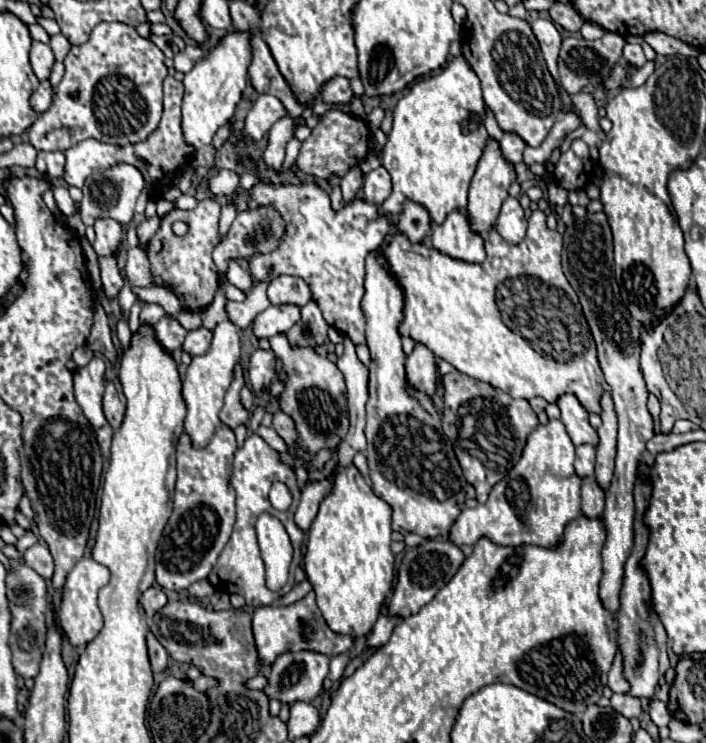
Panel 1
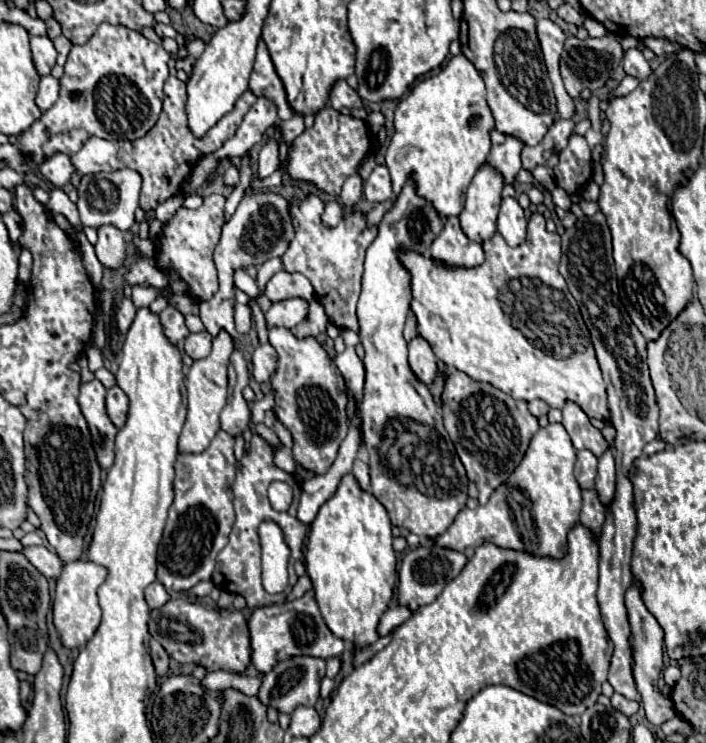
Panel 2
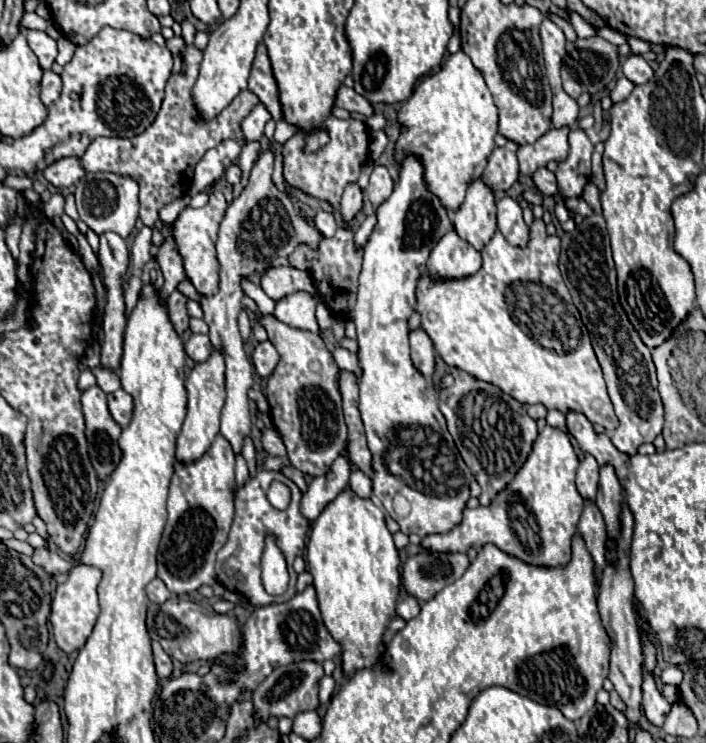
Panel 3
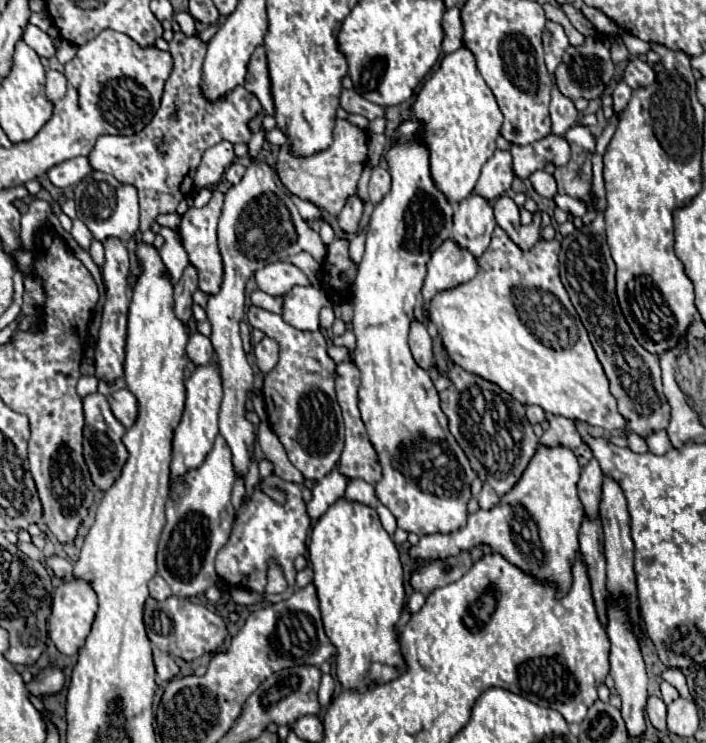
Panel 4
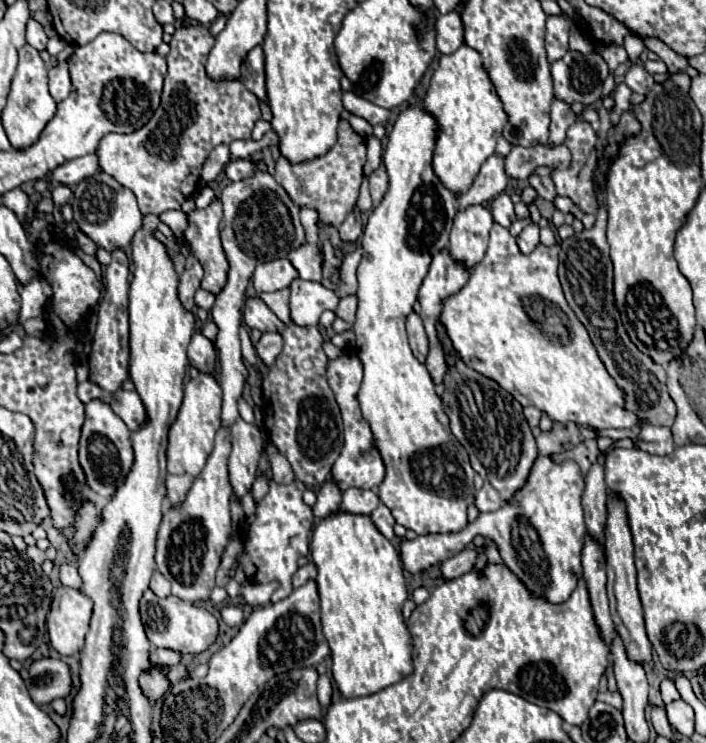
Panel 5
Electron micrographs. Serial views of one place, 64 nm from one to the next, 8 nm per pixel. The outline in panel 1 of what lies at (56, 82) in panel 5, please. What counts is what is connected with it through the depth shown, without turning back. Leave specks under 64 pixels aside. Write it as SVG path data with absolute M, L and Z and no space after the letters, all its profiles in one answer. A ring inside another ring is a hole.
M42 80L42 82L40 82L40 86L36 88L36 92L34 92L34 94L32 94L32 98L30 98L32 108L34 108L38 114L46 112L46 110L50 108L50 104L52 104L52 94L54 94L52 84L50 84L48 80Z

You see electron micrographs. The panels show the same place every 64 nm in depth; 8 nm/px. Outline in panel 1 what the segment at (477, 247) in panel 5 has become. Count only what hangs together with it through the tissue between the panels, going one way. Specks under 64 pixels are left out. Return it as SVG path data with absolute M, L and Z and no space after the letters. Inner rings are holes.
M488 140L488 146L484 150L484 156L480 158L480 164L476 168L476 174L470 182L470 190L468 190L468 206L466 206L466 216L470 220L470 230L476 234L484 234L490 232L496 224L500 206L504 202L504 198L508 196L508 186L516 180L516 172L514 168L500 156L498 150L498 142L496 140Z

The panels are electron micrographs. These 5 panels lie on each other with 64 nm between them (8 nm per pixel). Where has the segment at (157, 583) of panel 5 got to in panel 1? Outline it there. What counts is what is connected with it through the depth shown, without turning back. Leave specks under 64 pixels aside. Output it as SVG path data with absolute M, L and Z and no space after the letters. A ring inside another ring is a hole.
M150 586L144 594L142 594L142 606L148 614L148 618L152 618L164 604L166 604L166 594L158 588L158 586Z

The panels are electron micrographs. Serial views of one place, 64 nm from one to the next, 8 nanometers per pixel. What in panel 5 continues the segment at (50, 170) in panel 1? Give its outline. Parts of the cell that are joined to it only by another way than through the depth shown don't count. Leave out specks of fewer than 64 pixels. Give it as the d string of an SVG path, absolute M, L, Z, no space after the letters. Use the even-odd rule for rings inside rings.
M88 154L88 156L70 160L68 164L62 164L60 168L56 168L52 172L52 180L60 182L60 184L66 184L66 186L72 186L72 184L78 184L84 178L96 176L98 172L102 172L102 168L98 164L98 156Z

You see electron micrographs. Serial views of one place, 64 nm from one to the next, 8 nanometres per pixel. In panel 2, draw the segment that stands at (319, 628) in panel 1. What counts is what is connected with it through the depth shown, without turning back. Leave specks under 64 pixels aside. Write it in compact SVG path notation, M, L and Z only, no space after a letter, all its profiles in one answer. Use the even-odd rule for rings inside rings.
M308 590L302 598L296 598L292 602L256 608L248 620L248 630L252 650L250 660L260 674L270 672L280 660L288 660L294 656L320 656L322 660L328 660L340 656L344 650L344 640L336 638L324 624L314 600L314 590Z

